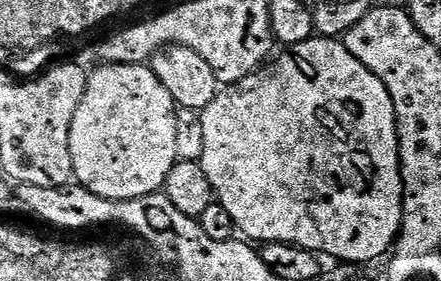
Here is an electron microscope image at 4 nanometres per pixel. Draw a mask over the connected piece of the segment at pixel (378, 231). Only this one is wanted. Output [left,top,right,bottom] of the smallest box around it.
[199,35,407,261]

